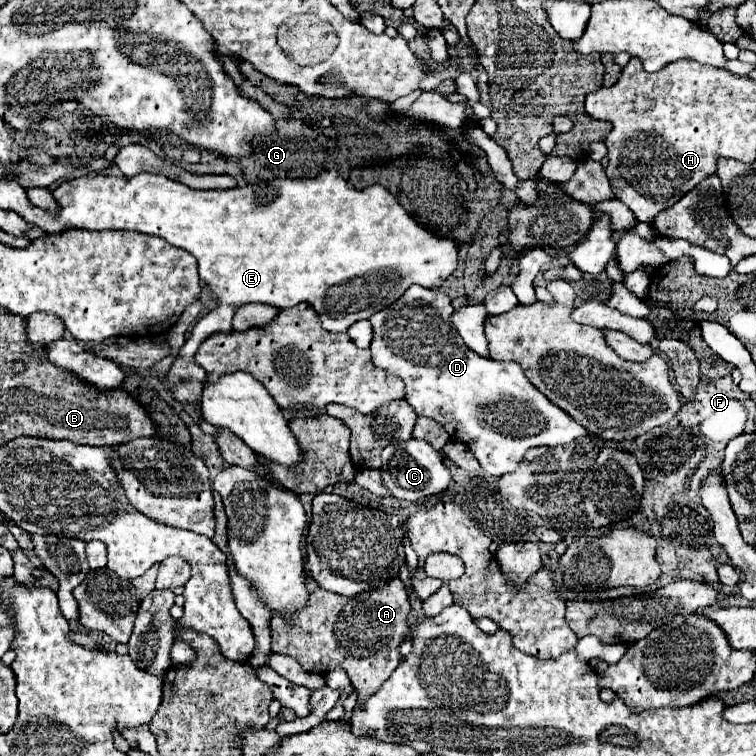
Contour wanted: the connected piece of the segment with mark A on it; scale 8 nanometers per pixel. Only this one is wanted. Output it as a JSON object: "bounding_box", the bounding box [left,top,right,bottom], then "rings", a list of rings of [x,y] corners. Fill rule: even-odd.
{"bounding_box":[271,577,409,701],"rings":[[[399,577],[355,597],[341,597],[317,587],[309,593],[307,605],[295,611],[291,619],[283,619],[283,615],[271,619],[273,651],[293,657],[305,671],[323,677],[341,665],[359,691],[359,701],[365,701],[397,669],[401,661],[397,647],[407,635],[409,617],[409,593]]]}

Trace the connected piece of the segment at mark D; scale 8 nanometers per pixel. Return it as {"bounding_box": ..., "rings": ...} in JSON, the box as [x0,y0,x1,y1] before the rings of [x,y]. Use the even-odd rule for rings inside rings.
{"bounding_box":[369,285,593,477],"rings":[[[413,285],[391,307],[385,307],[369,319],[373,327],[373,341],[369,347],[373,363],[375,367],[403,379],[405,399],[411,403],[417,415],[437,421],[453,439],[465,443],[473,451],[481,467],[493,477],[513,471],[521,463],[525,451],[531,447],[567,445],[573,439],[593,435],[565,411],[553,405],[539,389],[535,389],[525,377],[519,363],[493,361],[489,357],[479,357],[475,351],[471,351],[463,343],[463,339],[459,339],[459,333],[447,319],[453,311],[455,309],[451,305],[449,295],[441,293],[439,289],[425,289]]]}

